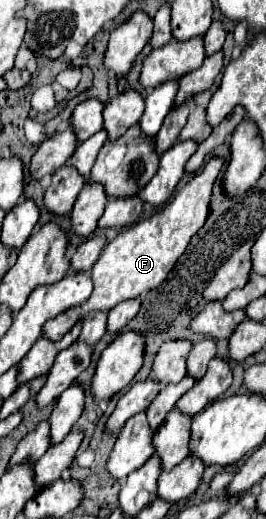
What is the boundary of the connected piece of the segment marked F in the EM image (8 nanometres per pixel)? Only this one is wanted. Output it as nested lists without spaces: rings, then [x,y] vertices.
[[[210,158],[200,174],[192,176],[190,182],[164,206],[160,208],[152,218],[142,220],[126,230],[122,230],[112,242],[106,244],[102,256],[92,268],[92,282],[94,292],[86,304],[80,304],[78,308],[70,308],[62,312],[62,316],[56,316],[54,320],[48,320],[42,328],[42,336],[56,342],[60,340],[76,322],[80,322],[90,312],[108,312],[120,302],[138,298],[162,284],[168,276],[168,272],[174,268],[176,260],[182,256],[186,246],[190,244],[190,238],[204,226],[208,216],[208,202],[212,194],[212,184],[216,176],[220,174],[224,160],[222,158]]]

